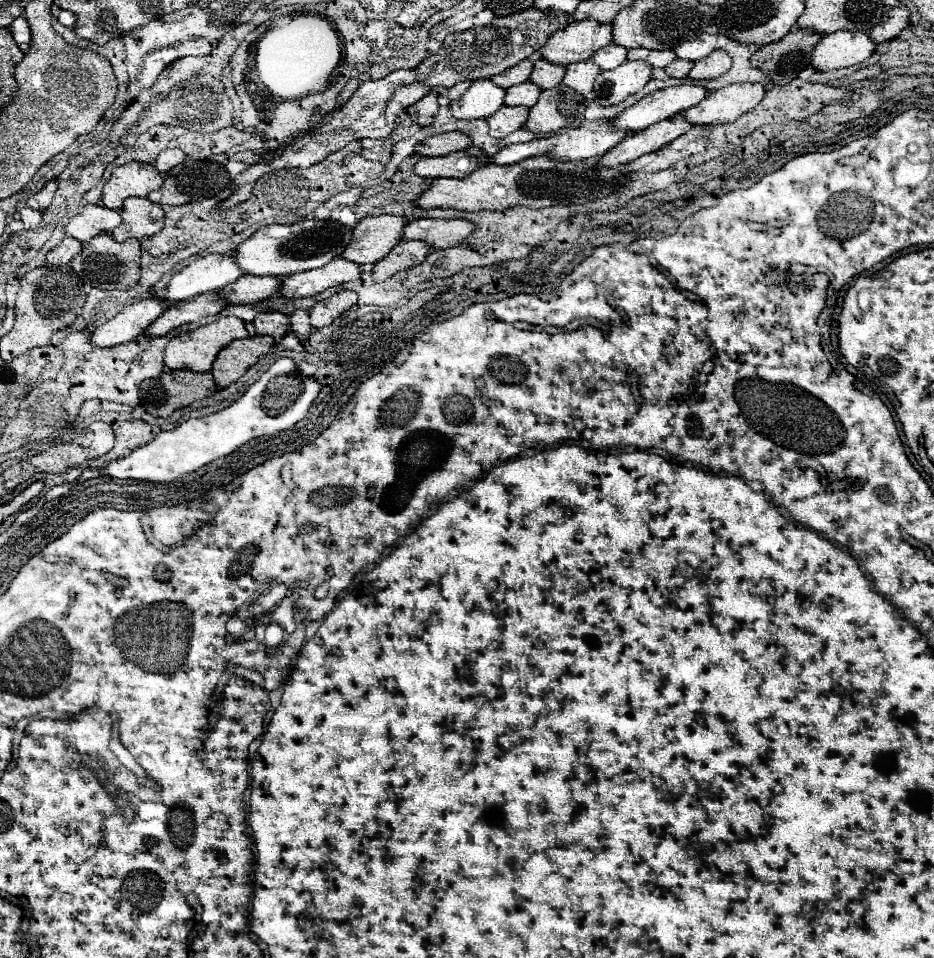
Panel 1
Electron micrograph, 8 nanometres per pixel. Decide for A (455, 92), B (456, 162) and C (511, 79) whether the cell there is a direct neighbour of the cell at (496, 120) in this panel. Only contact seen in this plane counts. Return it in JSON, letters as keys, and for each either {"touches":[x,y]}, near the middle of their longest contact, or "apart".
{"A":"apart","B":"apart","C":"apart"}

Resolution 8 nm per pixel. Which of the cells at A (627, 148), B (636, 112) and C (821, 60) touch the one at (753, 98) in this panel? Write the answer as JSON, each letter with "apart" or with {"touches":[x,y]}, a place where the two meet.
{"A":{"touches":[686,119]},"B":{"touches":[695,104]},"C":"apart"}

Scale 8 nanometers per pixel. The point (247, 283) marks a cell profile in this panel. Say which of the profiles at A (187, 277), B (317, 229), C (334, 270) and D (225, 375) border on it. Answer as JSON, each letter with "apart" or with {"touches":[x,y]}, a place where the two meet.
{"A":{"touches":[231,282]},"B":{"touches":[262,275]},"C":{"touches":[280,285]},"D":"apart"}

